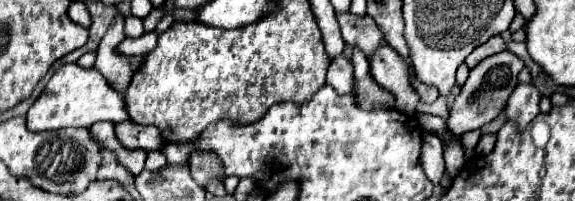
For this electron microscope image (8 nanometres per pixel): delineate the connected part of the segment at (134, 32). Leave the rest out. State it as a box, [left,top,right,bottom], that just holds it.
[125,16,143,38]

